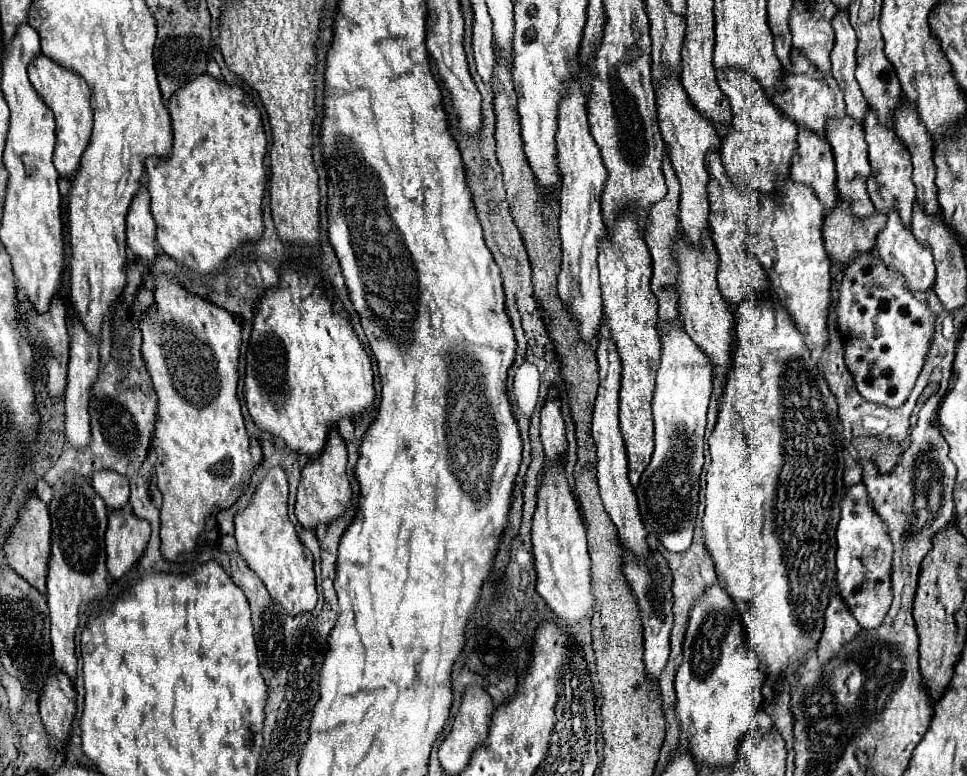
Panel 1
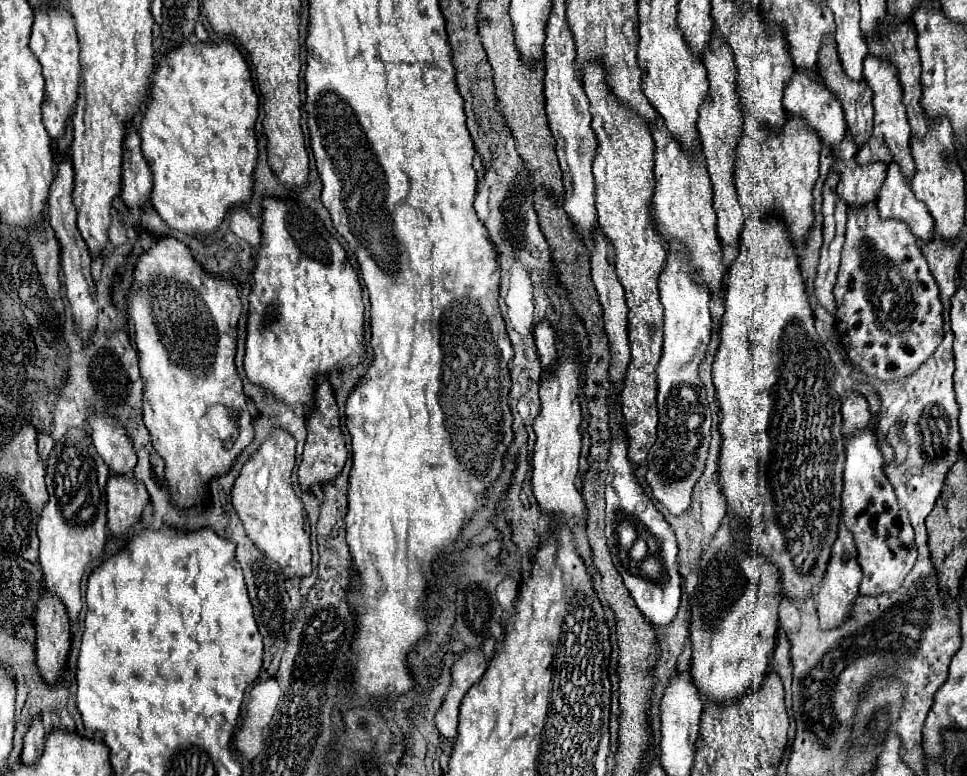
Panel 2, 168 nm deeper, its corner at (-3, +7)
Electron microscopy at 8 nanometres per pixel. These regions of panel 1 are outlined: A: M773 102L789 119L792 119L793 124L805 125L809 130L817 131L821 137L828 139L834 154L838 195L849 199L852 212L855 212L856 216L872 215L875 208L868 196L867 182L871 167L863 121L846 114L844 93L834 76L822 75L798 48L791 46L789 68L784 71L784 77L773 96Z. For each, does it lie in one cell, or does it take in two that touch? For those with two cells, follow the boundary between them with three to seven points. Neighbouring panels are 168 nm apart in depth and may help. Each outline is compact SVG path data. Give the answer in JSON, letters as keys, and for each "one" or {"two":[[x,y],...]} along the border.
{"A":{"two":[[846,115],[829,117],[824,123],[825,136]]}}

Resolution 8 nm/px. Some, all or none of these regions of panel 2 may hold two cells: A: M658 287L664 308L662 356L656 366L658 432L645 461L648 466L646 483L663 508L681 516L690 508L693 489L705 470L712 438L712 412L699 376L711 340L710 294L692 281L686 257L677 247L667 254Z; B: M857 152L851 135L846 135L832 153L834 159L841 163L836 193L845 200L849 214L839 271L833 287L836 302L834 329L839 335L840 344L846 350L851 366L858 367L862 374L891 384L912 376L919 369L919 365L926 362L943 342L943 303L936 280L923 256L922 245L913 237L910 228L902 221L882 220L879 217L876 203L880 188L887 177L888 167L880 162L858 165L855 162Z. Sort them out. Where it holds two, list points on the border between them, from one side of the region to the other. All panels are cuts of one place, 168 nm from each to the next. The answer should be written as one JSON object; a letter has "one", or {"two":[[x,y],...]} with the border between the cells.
{"A":"one","B":{"two":[[875,203],[871,202],[855,206],[848,211]]}}

